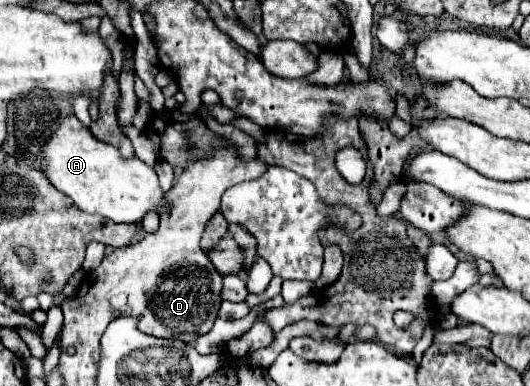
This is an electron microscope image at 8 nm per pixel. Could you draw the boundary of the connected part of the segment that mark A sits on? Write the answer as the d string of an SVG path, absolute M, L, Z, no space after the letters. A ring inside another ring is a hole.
M75 115L65 117L61 121L61 127L53 131L51 141L43 147L41 159L43 159L41 165L45 167L45 177L51 181L51 185L55 189L59 189L61 193L69 195L73 199L73 203L85 213L99 213L115 223L141 223L145 219L145 215L151 211L157 215L171 211L171 205L159 187L157 173L141 159L137 159L137 157L125 159L117 147L95 139L89 129L81 127L81 123Z

